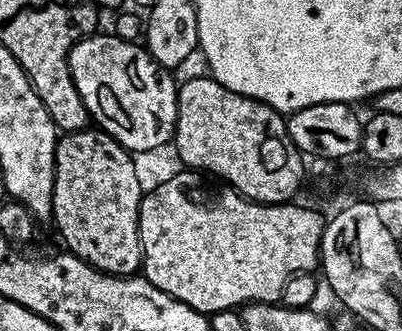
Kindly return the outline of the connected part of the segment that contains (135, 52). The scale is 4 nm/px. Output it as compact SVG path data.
M93 33L72 46L68 54L68 68L77 93L82 97L91 122L99 130L112 136L121 147L135 153L140 150L153 149L156 145L169 142L176 133L176 93L177 80L172 80L173 72L160 67L139 42L122 41L114 33L100 35Z

